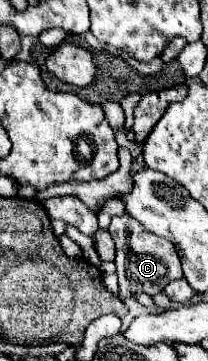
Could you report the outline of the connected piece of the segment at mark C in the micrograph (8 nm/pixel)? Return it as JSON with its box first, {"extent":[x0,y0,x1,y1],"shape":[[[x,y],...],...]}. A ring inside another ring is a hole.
{"extent":[109,215,183,299],"shape":[[[121,215],[121,217],[111,217],[111,227],[109,233],[117,245],[117,257],[115,257],[115,265],[117,265],[117,275],[119,275],[119,297],[127,299],[131,297],[135,291],[145,291],[147,295],[155,295],[161,293],[163,287],[173,281],[183,277],[183,271],[179,265],[179,253],[177,247],[167,241],[157,237],[155,233],[147,231],[137,219],[133,219],[131,215]]]}

